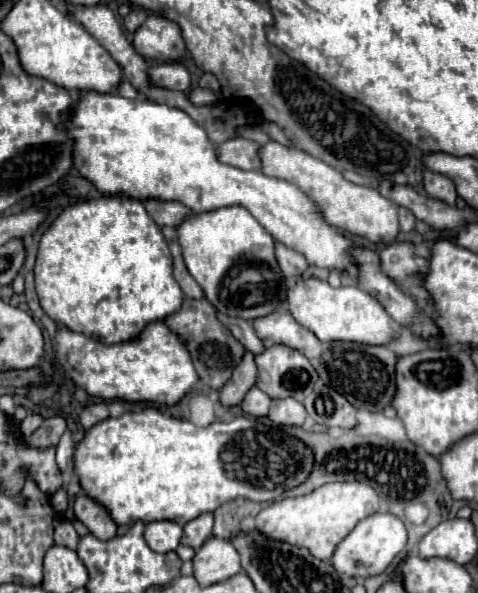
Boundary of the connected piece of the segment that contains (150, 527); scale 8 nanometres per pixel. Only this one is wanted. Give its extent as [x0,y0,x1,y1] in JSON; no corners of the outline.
[144,520,182,552]

